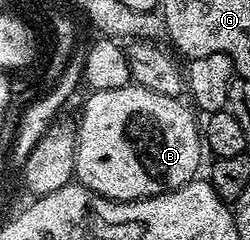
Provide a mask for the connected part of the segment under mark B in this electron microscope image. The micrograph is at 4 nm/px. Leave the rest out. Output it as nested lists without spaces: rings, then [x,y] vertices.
[[[129,86],[118,90],[93,91],[92,97],[84,104],[84,109],[80,112],[80,124],[75,125],[76,129],[76,175],[75,179],[84,184],[91,192],[96,192],[100,196],[105,196],[111,200],[145,200],[151,196],[157,196],[170,190],[178,190],[178,186],[188,184],[197,179],[200,168],[200,148],[202,152],[202,128],[197,123],[193,128],[156,128],[156,120],[152,122],[154,110],[148,110],[148,90],[139,86]]]

